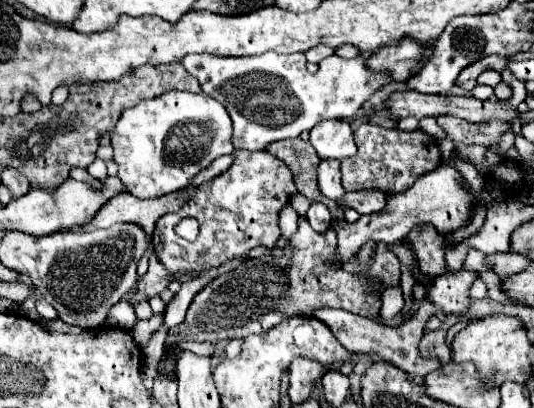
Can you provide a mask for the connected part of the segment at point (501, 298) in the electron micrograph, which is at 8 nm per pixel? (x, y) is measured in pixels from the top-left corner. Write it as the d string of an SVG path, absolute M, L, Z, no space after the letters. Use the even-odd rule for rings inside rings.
M493 271L479 272L478 277L486 283L488 288L488 295L491 299L503 304L516 303L513 302L513 300L511 300L511 298L509 298L509 296L507 296L503 290L501 290L501 278L493 273Z

